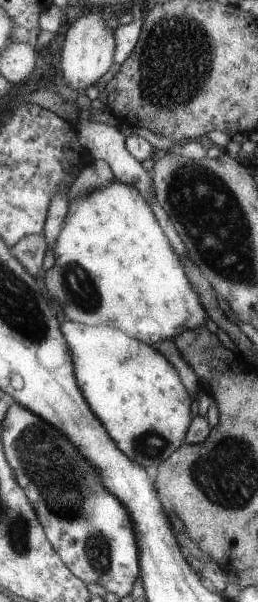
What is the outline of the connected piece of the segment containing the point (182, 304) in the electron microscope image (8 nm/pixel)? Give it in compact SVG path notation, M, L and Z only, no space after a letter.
M114 178L106 186L73 198L53 248L56 262L47 270L44 283L47 292L57 299L57 303L63 307L63 314L70 321L90 327L117 327L149 345L173 339L179 333L193 327L203 327L209 321L208 312L191 287L183 263L165 235L153 207L147 203L143 193L129 183L121 183Z

